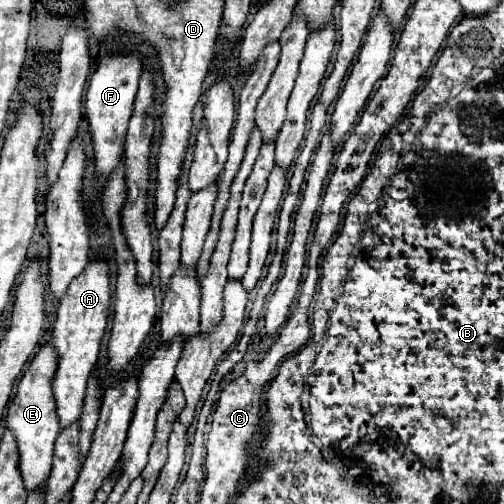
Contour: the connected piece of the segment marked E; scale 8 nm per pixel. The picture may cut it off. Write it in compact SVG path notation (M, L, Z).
M46 342L40 352L34 356L30 362L28 370L18 382L16 396L8 404L8 416L6 424L8 428L16 434L18 440L18 450L20 450L20 472L26 484L26 490L32 492L40 488L52 468L52 454L54 454L54 442L60 434L60 424L58 424L58 414L56 414L56 400L52 392L52 376L56 374L56 364L58 364L58 352L52 348L50 342Z

